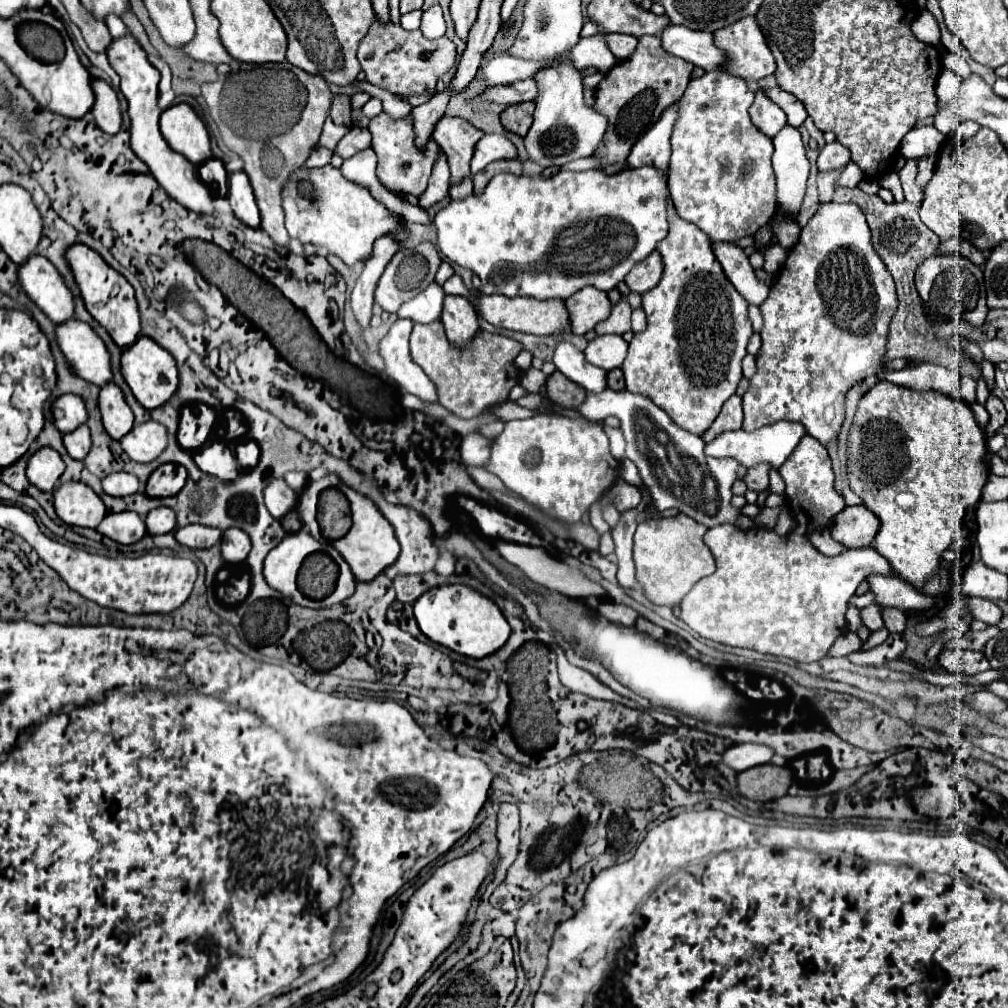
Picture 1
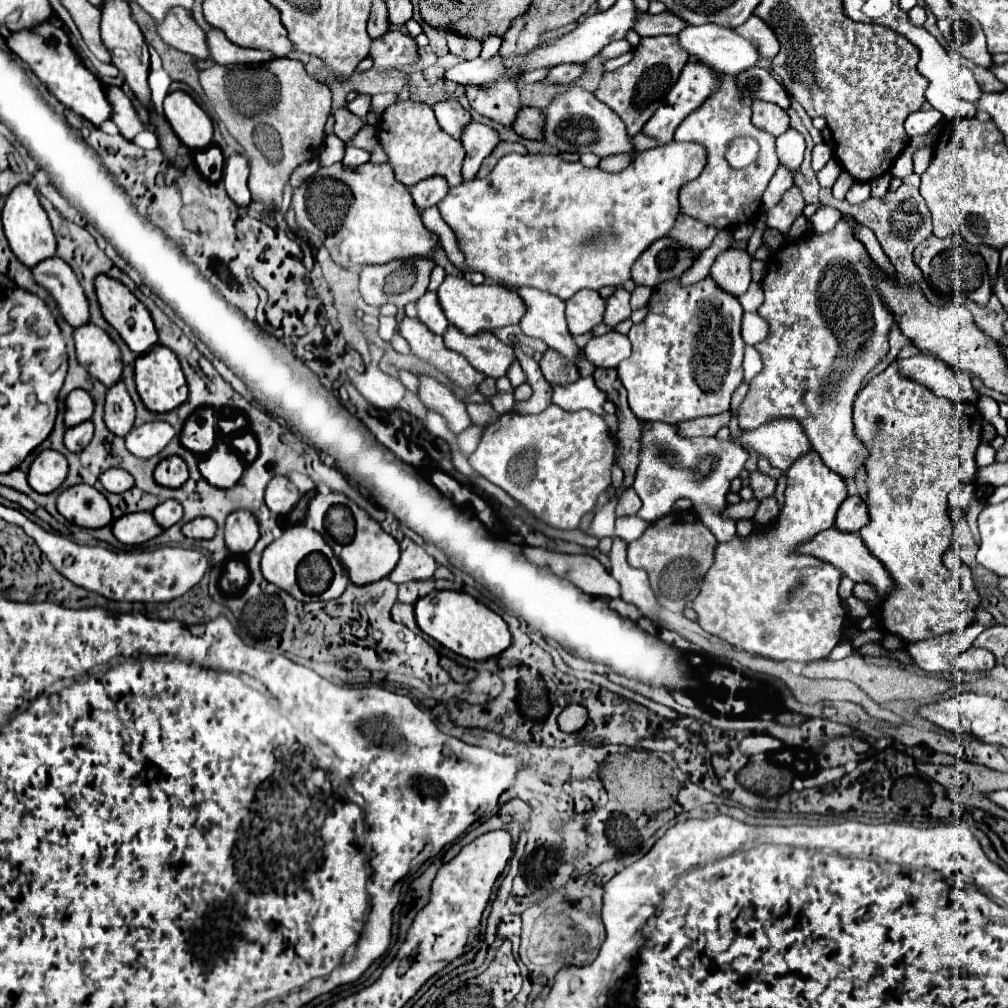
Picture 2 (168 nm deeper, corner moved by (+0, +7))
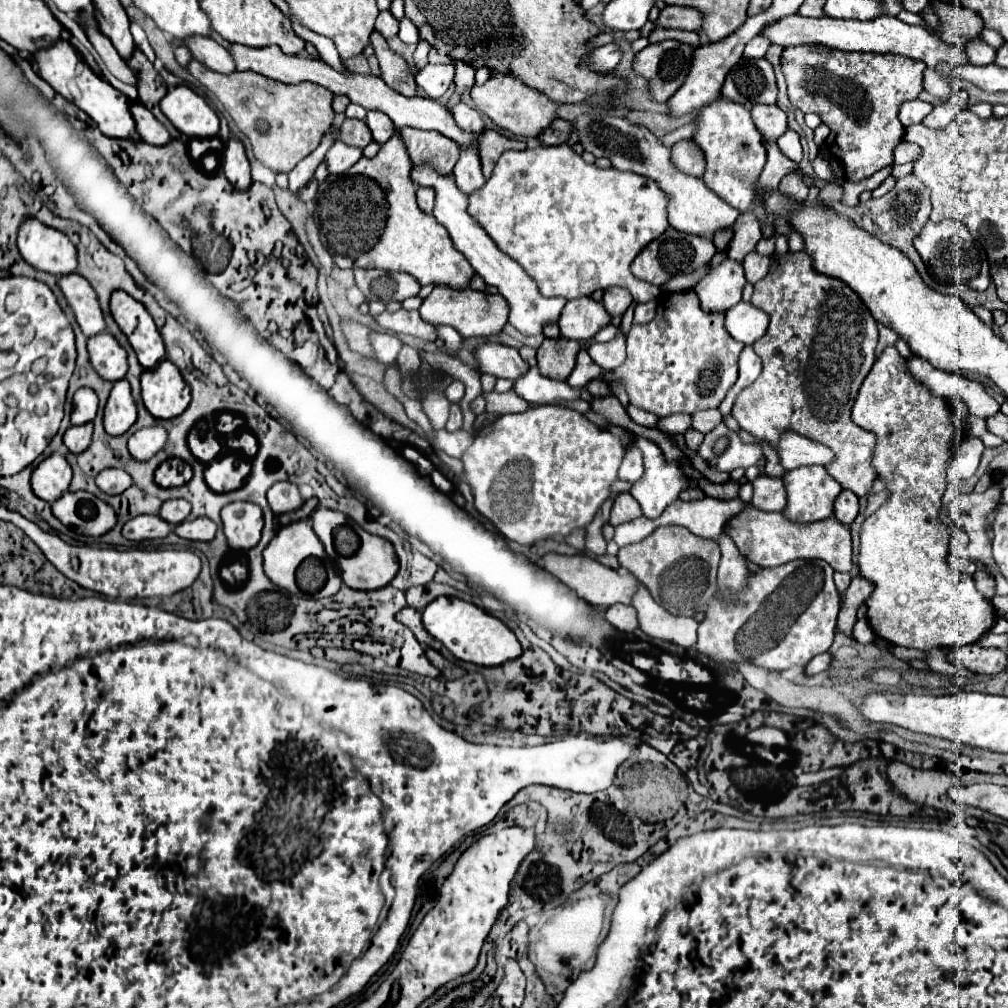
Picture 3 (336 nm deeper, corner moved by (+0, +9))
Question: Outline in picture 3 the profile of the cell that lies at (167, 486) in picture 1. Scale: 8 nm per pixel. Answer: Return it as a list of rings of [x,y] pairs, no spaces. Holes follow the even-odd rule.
[[[167,459],[155,471],[155,483],[161,487],[181,487],[191,479],[191,467],[183,459]]]

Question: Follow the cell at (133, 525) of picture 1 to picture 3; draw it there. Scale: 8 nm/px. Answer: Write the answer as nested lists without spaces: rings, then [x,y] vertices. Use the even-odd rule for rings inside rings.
[[[137,515],[129,519],[121,533],[123,537],[131,541],[143,541],[143,539],[161,539],[171,531],[171,525],[165,523],[159,515]]]

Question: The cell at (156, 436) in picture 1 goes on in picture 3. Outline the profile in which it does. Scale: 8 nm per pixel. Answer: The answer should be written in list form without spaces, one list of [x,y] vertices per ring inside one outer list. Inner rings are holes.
[[[161,425],[145,427],[145,429],[135,431],[129,437],[129,453],[137,461],[147,461],[163,449],[165,441],[167,441],[167,429],[165,427],[161,427]]]

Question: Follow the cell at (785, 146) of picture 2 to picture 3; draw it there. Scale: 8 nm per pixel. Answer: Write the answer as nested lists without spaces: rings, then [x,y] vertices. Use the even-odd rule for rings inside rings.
[[[787,129],[779,139],[777,139],[777,145],[779,145],[779,149],[781,149],[781,153],[785,155],[785,157],[789,157],[791,161],[795,161],[795,163],[799,163],[801,161],[801,143],[799,143],[799,135],[795,133],[795,131],[791,131],[791,129]]]

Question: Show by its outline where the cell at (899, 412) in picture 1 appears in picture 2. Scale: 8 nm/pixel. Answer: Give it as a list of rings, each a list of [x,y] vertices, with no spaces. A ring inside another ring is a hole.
[[[893,361],[883,373],[875,375],[875,377],[857,393],[857,397],[855,397],[855,405],[853,405],[855,435],[857,435],[857,437],[867,445],[867,449],[869,449],[869,459],[867,459],[867,463],[865,463],[865,469],[867,469],[867,489],[869,489],[869,493],[867,493],[869,525],[865,525],[865,527],[859,531],[859,535],[861,535],[863,543],[867,543],[865,547],[871,551],[871,555],[877,557],[877,559],[883,563],[883,567],[885,567],[887,573],[891,575],[893,587],[895,587],[895,589],[891,589],[891,593],[889,593],[889,595],[883,599],[883,603],[881,603],[881,611],[879,611],[879,617],[881,617],[881,631],[891,633],[891,635],[897,635],[899,639],[903,639],[903,641],[907,641],[907,643],[931,639],[931,637],[945,635],[945,633],[959,633],[959,631],[965,631],[965,629],[967,629],[969,625],[973,625],[973,621],[975,621],[975,609],[973,609],[973,607],[979,605],[979,595],[977,595],[975,589],[973,589],[971,571],[969,571],[967,567],[961,567],[959,571],[955,571],[955,575],[959,577],[959,581],[957,581],[957,579],[953,581],[953,579],[951,579],[951,571],[943,565],[943,559],[941,559],[941,557],[943,557],[943,553],[945,553],[945,551],[949,549],[949,545],[951,545],[951,529],[953,529],[953,523],[951,523],[951,517],[949,517],[949,508],[959,508],[962,511],[966,511],[971,496],[974,495],[975,485],[967,485],[959,483],[959,481],[973,481],[973,479],[975,479],[975,473],[977,473],[975,449],[977,449],[977,445],[981,443],[981,421],[979,421],[979,419],[983,421],[983,417],[981,417],[981,413],[977,411],[977,407],[973,407],[973,405],[957,405],[957,403],[939,399],[939,397],[935,397],[927,387],[923,387],[923,385],[919,385],[919,383],[907,379],[907,377],[901,377],[901,375],[899,375],[899,369],[897,369],[897,361]],[[955,483],[959,483],[959,485],[948,494],[947,505],[947,487],[949,487],[949,485],[955,485]],[[955,591],[965,593],[967,599],[969,599],[969,603],[971,603],[973,607],[969,607],[967,599],[955,599],[955,597],[953,597]]]

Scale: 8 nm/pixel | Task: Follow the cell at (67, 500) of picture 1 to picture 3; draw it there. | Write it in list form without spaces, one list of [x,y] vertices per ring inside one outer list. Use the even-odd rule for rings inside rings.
[[[67,491],[53,505],[53,515],[67,527],[91,537],[99,537],[113,529],[117,517],[111,505],[89,491]]]

